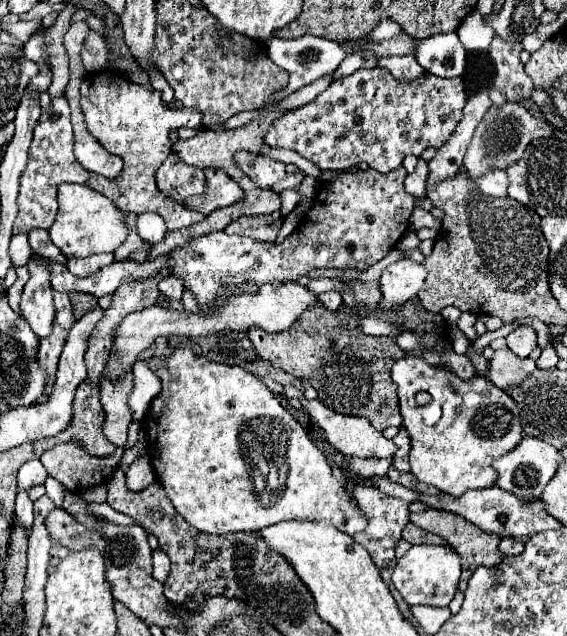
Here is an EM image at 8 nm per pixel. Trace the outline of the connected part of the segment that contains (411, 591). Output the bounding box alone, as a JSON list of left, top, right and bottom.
[393,545,461,607]

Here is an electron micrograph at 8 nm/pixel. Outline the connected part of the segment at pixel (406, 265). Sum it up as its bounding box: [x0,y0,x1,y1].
[379,259,427,311]

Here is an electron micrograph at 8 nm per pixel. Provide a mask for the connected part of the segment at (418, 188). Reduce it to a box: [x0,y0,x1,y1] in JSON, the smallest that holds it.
[405,159,427,199]

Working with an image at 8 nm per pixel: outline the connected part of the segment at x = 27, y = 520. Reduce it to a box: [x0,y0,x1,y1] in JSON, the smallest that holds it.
[15,491,33,535]

